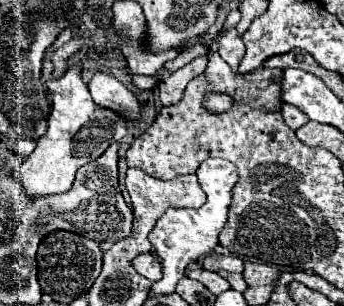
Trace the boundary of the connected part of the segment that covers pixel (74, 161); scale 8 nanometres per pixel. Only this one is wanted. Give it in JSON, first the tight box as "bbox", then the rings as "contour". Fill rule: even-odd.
{"bbox":[17,65,129,199],"contour":[[[71,65],[59,79],[51,79],[45,85],[53,91],[49,129],[17,171],[17,179],[31,199],[69,191],[77,169],[91,159],[97,159],[111,143],[123,139],[129,129],[129,119],[125,115],[105,109],[91,99],[89,89],[81,79],[79,65]]]}

